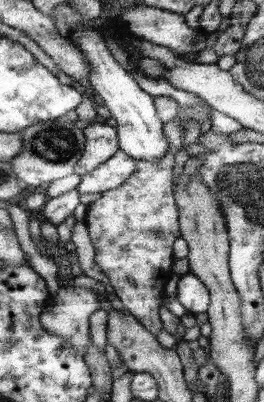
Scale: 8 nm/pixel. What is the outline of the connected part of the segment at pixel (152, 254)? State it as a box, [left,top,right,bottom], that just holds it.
[85,102,212,333]

